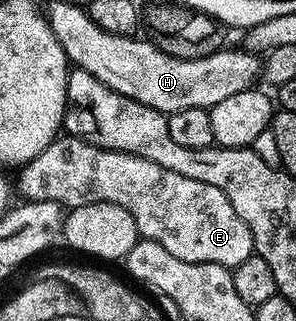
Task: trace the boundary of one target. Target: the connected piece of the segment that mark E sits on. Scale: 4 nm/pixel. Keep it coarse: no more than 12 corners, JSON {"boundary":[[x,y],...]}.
{"boundary":[[59,136],[28,202],[111,202],[176,260],[233,268],[248,224],[212,184]]}

